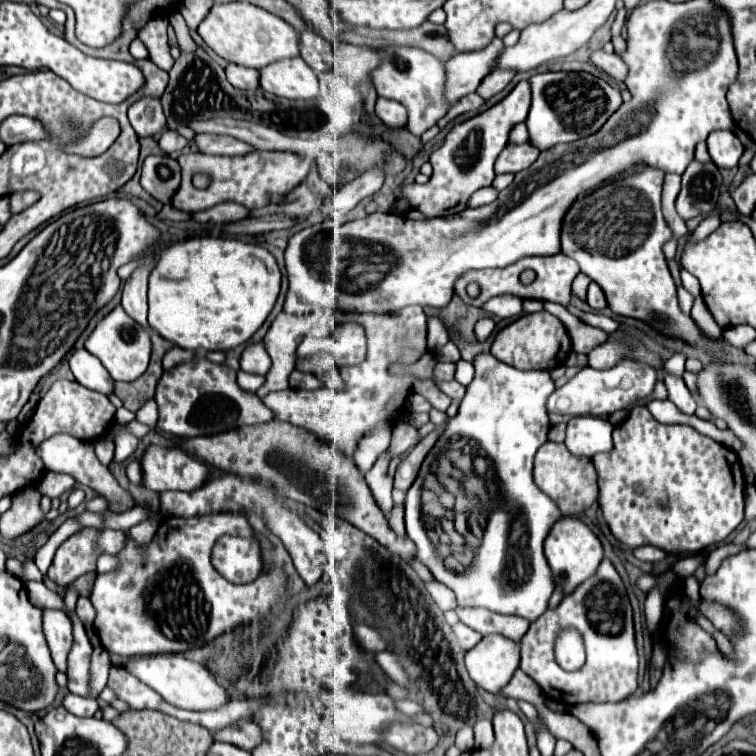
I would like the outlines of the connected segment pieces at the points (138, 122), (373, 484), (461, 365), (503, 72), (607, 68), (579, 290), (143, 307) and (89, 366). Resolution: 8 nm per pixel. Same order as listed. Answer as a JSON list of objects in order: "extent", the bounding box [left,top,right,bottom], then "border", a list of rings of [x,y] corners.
[{"extent":[129,99,165,137],"border":[[[139,99],[129,107],[129,121],[139,137],[157,135],[165,127],[161,99]]]},{"extent":[365,453,393,513],"border":[[[383,453],[377,459],[377,463],[373,465],[373,469],[365,473],[365,479],[375,497],[375,503],[379,505],[379,509],[383,513],[391,513],[391,509],[393,509],[393,499],[391,499],[393,479],[387,475],[387,465],[389,465],[389,457],[387,457],[387,453]]]},{"extent":[455,361,475,385],"border":[[[457,361],[457,371],[455,371],[455,379],[461,383],[461,385],[469,385],[475,377],[475,369],[473,369],[473,363],[467,363],[467,361]]]},{"extent":[477,69,515,99],"border":[[[493,69],[493,71],[481,81],[481,85],[477,87],[477,93],[479,93],[483,99],[491,99],[491,97],[497,95],[513,77],[515,77],[515,71],[513,71],[513,69]]]},{"extent":[591,49,627,81],"border":[[[597,49],[597,51],[591,53],[591,61],[593,61],[599,69],[603,69],[607,75],[611,75],[611,77],[615,77],[615,79],[619,79],[619,81],[623,81],[625,75],[627,75],[627,65],[625,65],[625,63],[621,61],[621,57],[615,55],[615,53],[605,53],[603,49]]]},{"extent":[573,273,591,301],"border":[[[579,273],[579,275],[575,277],[575,281],[573,281],[573,295],[577,295],[579,299],[585,301],[587,287],[589,287],[589,283],[591,283],[591,279],[589,279],[587,275],[583,275],[583,273]]]},{"extent":[123,263,149,331],"border":[[[149,263],[141,269],[137,269],[123,287],[123,309],[125,313],[135,319],[137,323],[141,323],[141,327],[145,327],[149,331],[149,323],[147,323],[147,277],[149,277]]]},{"extent":[69,349,115,395],"border":[[[75,349],[69,353],[69,365],[75,375],[75,379],[85,385],[87,389],[93,389],[103,395],[111,395],[115,381],[103,367],[103,363],[91,355],[87,349]]]}]

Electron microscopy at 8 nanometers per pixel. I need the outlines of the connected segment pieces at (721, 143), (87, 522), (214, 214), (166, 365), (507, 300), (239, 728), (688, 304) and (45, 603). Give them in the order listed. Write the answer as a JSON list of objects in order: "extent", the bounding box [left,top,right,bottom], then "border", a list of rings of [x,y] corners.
[{"extent":[707,131,745,169],"border":[[[713,131],[707,137],[707,149],[709,149],[709,155],[715,161],[715,165],[721,169],[737,167],[741,155],[745,151],[743,143],[731,131]]]},{"extent":[79,511,105,529],"border":[[[85,511],[79,515],[79,521],[83,527],[97,527],[97,529],[105,529],[105,511],[103,513],[91,513]]]},{"extent":[191,203,249,223],"border":[[[223,203],[223,205],[215,205],[207,211],[193,213],[191,217],[199,223],[231,223],[231,221],[239,221],[245,219],[249,215],[247,209],[243,209],[237,203]]]},{"extent":[163,347,193,371],"border":[[[173,347],[173,349],[169,349],[169,353],[165,353],[165,357],[163,357],[163,369],[167,371],[167,369],[171,369],[171,367],[183,363],[183,361],[189,361],[191,357],[193,357],[191,351],[185,351],[185,349],[181,349],[181,347]]]},{"extent":[483,295,521,319],"border":[[[497,295],[493,299],[489,299],[483,309],[493,315],[493,317],[501,317],[501,319],[507,319],[507,317],[515,317],[521,313],[521,299],[517,295]]]},{"extent":[213,723,263,751],"border":[[[239,723],[239,725],[229,727],[225,731],[217,731],[213,737],[215,737],[215,741],[233,743],[233,745],[237,745],[241,749],[253,751],[263,741],[263,731],[255,723]]]},{"extent":[677,287,693,315],"border":[[[679,287],[677,293],[679,293],[679,307],[681,307],[681,311],[685,315],[689,315],[691,313],[691,307],[693,307],[693,295],[689,291],[685,291],[683,287]]]},{"extent":[25,581,65,609],"border":[[[27,581],[25,584],[29,593],[29,601],[39,609],[65,609],[63,599],[45,587],[43,581]]]}]

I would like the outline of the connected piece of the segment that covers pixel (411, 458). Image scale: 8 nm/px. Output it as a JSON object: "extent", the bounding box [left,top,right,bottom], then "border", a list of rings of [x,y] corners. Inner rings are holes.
{"extent":[395,427,443,493],"border":[[[437,427],[437,429],[435,429],[431,435],[427,435],[421,443],[417,443],[417,445],[413,447],[413,451],[399,463],[397,473],[395,473],[395,489],[399,489],[399,491],[405,493],[405,491],[413,485],[413,481],[415,481],[415,477],[417,477],[417,473],[419,473],[419,467],[421,467],[425,455],[429,453],[429,447],[435,445],[435,441],[437,441],[437,437],[441,435],[441,431],[443,431],[443,427]]]}

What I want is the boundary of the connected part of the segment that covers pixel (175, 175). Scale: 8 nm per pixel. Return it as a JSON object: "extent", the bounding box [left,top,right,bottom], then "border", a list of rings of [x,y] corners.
{"extent":[141,155,181,203],"border":[[[149,155],[143,161],[141,185],[161,203],[169,203],[175,191],[179,189],[181,173],[175,159],[169,155]]]}

